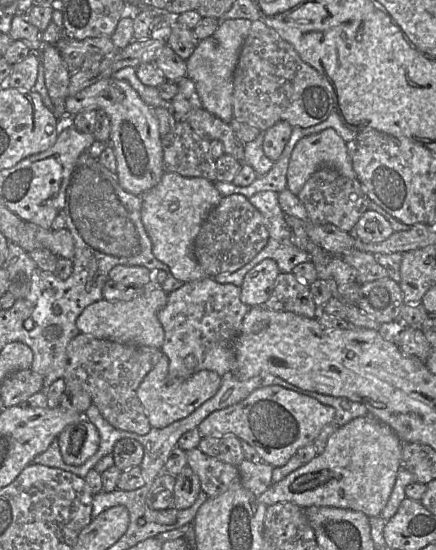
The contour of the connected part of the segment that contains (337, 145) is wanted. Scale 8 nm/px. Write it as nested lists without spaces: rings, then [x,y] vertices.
[[[332,128],[297,142],[289,160],[287,189],[297,196],[310,176],[325,166],[348,178],[357,178],[346,142]]]

